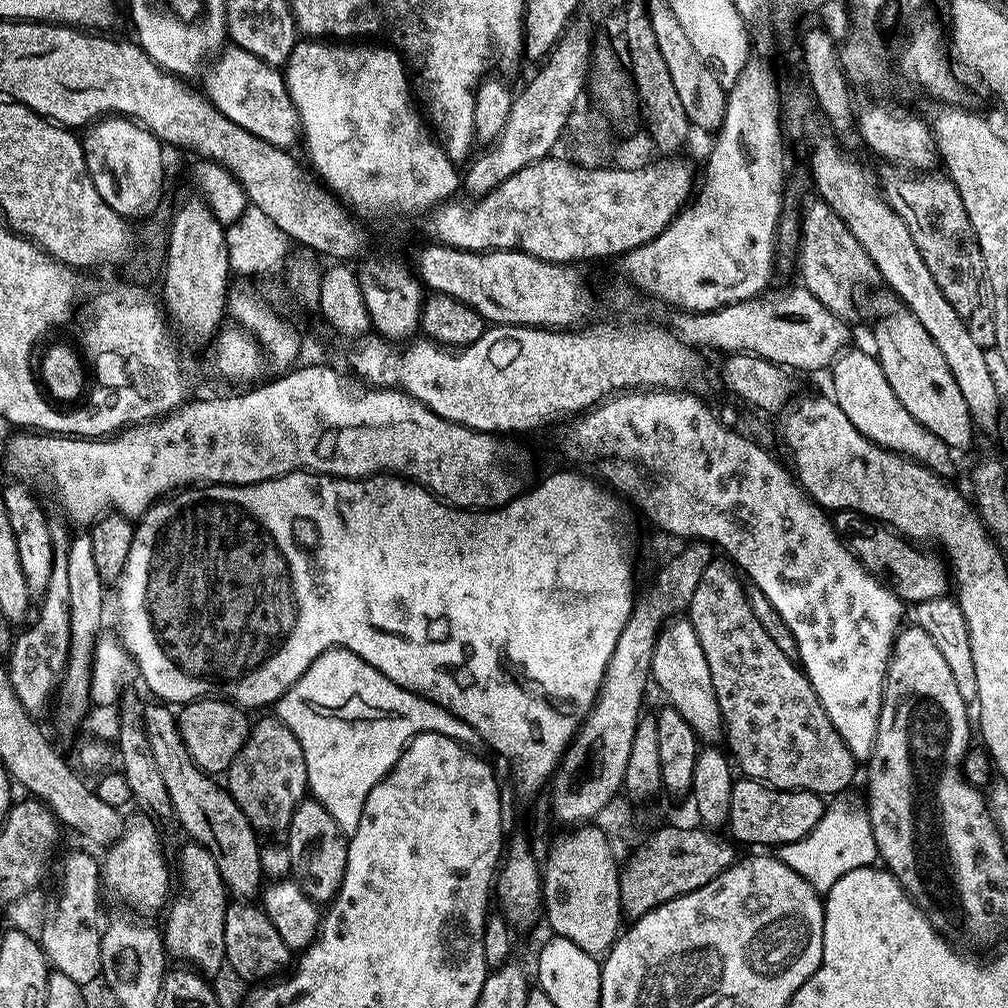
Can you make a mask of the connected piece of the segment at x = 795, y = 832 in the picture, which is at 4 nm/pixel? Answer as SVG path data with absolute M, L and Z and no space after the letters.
M740 778L732 785L730 794L729 814L726 823L727 830L732 831L731 839L744 844L789 844L814 830L818 822L824 817L826 811L825 801L817 792L798 792L786 788L772 788L769 784L762 784L759 780Z

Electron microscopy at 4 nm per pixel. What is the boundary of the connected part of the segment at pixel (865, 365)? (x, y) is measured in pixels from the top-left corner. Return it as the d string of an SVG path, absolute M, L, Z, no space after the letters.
M860 348L850 349L841 351L830 366L832 399L846 414L846 418L872 443L892 452L907 454L911 459L933 469L943 469L944 460L952 455L948 444L918 423L902 406L902 402L898 401L898 396L894 394L879 360L873 353L869 351L867 353Z

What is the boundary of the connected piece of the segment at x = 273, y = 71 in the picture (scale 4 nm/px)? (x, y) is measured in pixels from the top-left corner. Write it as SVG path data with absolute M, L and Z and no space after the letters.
M237 46L227 47L221 53L219 60L220 64L214 65L212 70L210 68L205 75L207 78L204 93L213 106L236 125L241 125L243 129L249 130L250 133L270 142L271 145L287 149L293 147L292 144L295 141L297 143L302 134L300 115L285 85L283 73L273 65L262 62L256 55Z

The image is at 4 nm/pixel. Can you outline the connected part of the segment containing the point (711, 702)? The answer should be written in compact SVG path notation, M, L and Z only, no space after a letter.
M676 618L664 625L656 640L652 654L650 680L668 695L667 703L696 731L704 742L716 742L724 736L724 719L714 694L714 678L710 678L710 666L706 654L702 654L702 642L694 634L694 626L687 618Z

